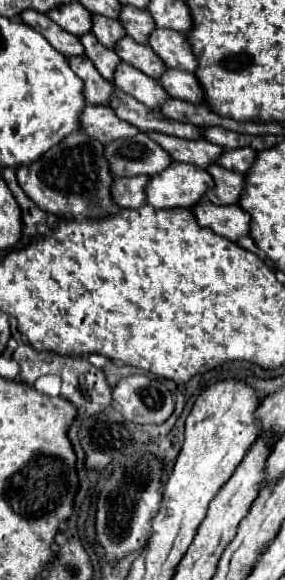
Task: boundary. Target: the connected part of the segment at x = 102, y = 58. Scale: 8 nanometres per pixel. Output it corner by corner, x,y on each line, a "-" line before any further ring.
86,33
80,37
84,49
86,49
86,57
92,59
92,63
96,65
96,69
102,73
102,77
106,81
112,81
116,67
120,65
120,57
114,53
114,49
106,49
104,45
98,43
98,39
94,37
94,33

